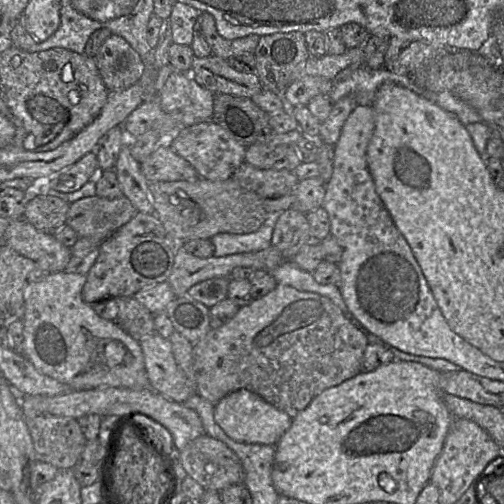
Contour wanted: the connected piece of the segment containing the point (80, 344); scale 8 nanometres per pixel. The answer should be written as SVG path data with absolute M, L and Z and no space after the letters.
M62 271L45 273L26 287L21 354L39 372L73 390L150 388L139 341L114 321L98 316L92 306L82 300L85 282L86 275Z

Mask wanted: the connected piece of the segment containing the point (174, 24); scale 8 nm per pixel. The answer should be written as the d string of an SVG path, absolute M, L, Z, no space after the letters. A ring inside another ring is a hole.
M175 2L168 18L172 40L175 44L191 45L197 31L197 19L202 12L185 3Z

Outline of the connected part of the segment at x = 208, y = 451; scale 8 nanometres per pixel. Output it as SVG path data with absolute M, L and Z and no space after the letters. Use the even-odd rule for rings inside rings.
M207 434L189 442L179 452L179 459L187 475L205 490L220 492L244 481L243 466L237 455Z

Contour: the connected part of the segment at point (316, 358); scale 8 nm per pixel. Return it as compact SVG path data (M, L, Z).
M278 284L267 295L240 307L227 323L210 329L193 344L195 393L216 404L234 391L247 389L293 419L324 390L361 372L361 362L368 343L365 334L329 298Z

